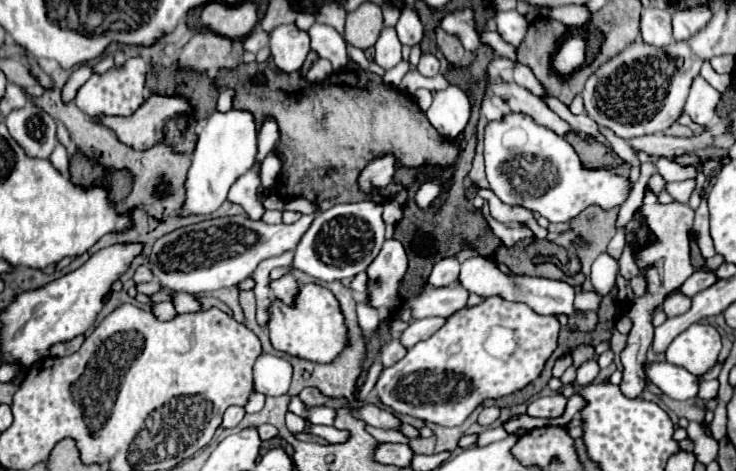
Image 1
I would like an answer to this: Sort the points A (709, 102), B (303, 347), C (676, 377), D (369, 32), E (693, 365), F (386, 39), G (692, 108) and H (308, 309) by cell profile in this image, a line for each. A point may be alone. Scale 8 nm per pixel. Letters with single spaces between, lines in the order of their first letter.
A G
B H
C
D
E
F

